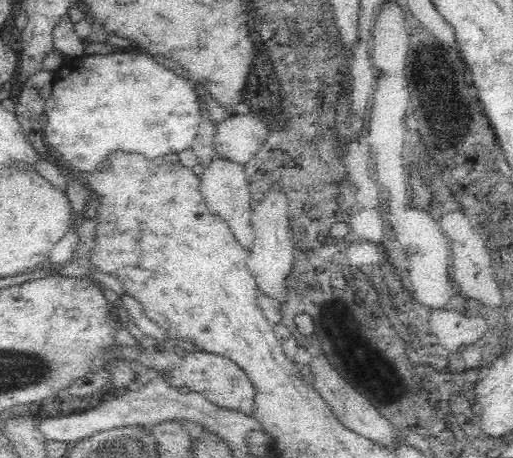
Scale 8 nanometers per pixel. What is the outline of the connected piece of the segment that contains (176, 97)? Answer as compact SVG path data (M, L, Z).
M117 51L111 55L67 57L54 73L51 97L44 105L47 125L43 127L43 135L65 157L63 165L71 165L81 173L97 171L103 159L115 151L141 153L149 160L165 154L177 156L192 147L201 121L200 99L191 85L192 81L155 63L149 54Z

